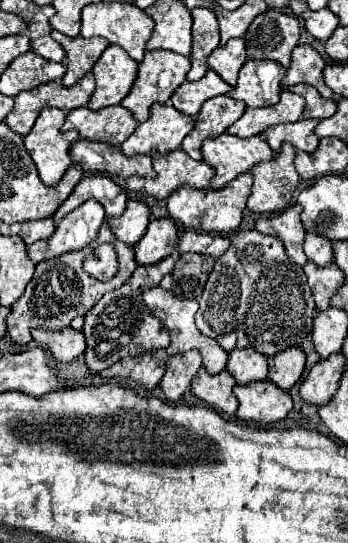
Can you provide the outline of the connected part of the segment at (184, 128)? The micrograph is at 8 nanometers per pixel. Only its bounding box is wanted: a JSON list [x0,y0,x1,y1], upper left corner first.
[120,104,192,156]

